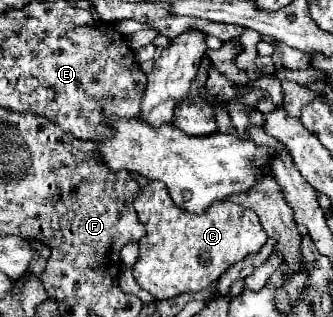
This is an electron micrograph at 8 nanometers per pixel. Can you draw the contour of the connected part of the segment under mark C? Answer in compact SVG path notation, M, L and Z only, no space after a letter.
M164 183L142 187L134 201L134 209L140 223L146 227L146 235L138 243L140 257L132 271L138 285L156 299L208 289L228 267L242 261L246 255L260 251L268 239L254 211L224 201L214 203L208 215L188 215L188 211L174 205Z

